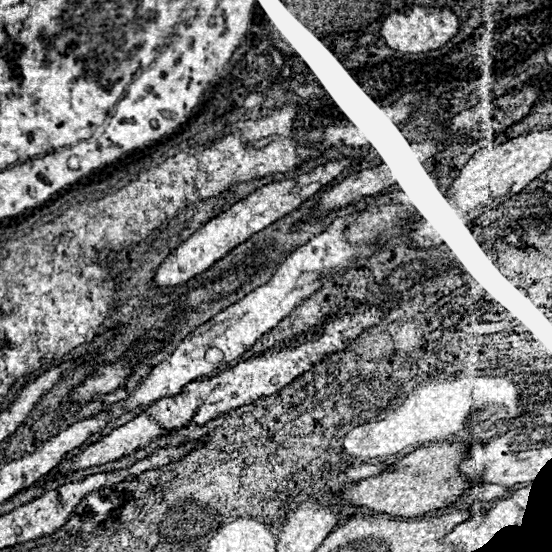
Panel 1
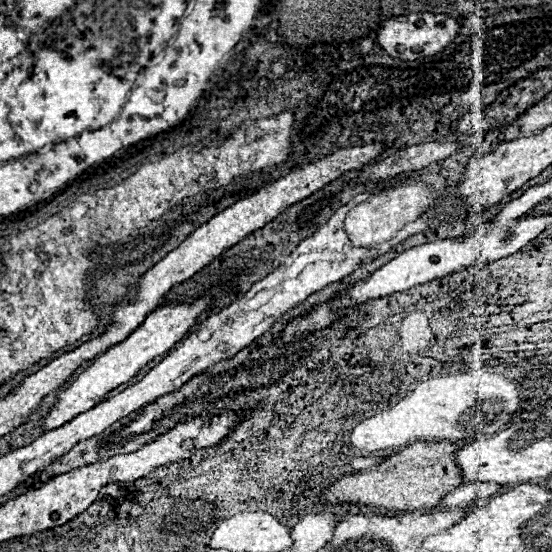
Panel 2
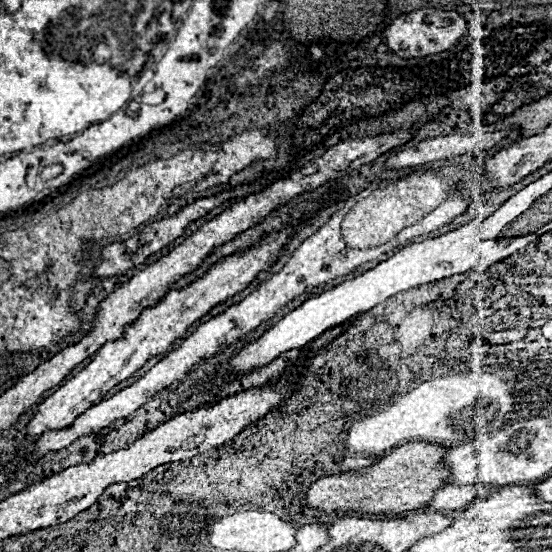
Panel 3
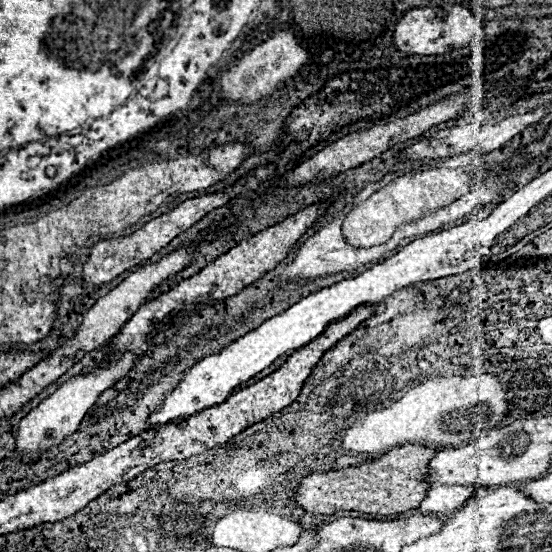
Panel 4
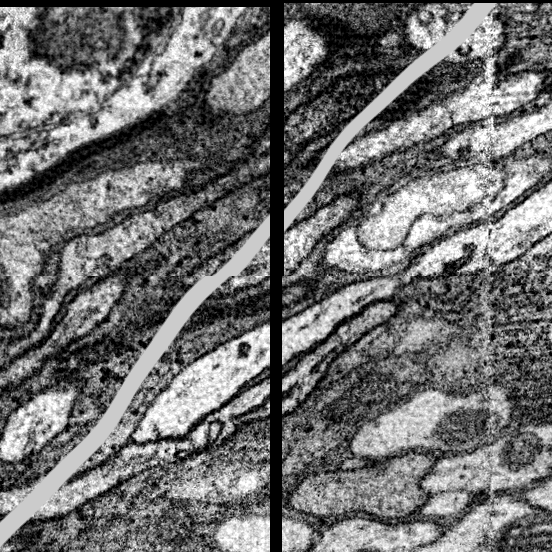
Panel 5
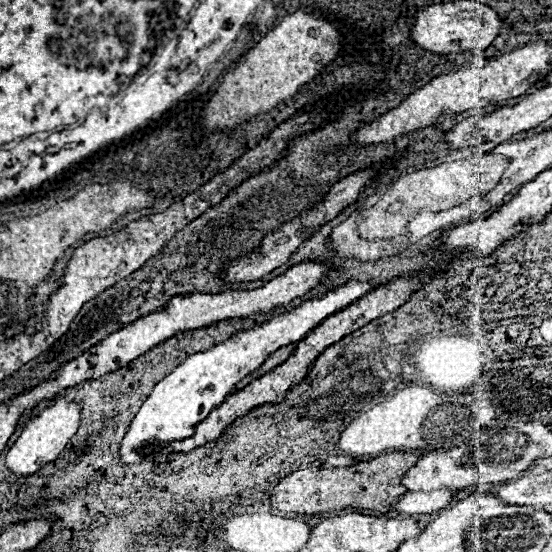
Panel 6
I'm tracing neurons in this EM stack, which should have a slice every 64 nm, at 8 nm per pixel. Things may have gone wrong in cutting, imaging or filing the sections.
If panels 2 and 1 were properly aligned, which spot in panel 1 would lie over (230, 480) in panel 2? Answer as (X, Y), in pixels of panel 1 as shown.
(225, 484)

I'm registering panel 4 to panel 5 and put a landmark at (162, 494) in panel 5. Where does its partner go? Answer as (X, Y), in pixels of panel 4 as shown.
(163, 490)

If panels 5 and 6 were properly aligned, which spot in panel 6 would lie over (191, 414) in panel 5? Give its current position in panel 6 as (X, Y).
(192, 410)

